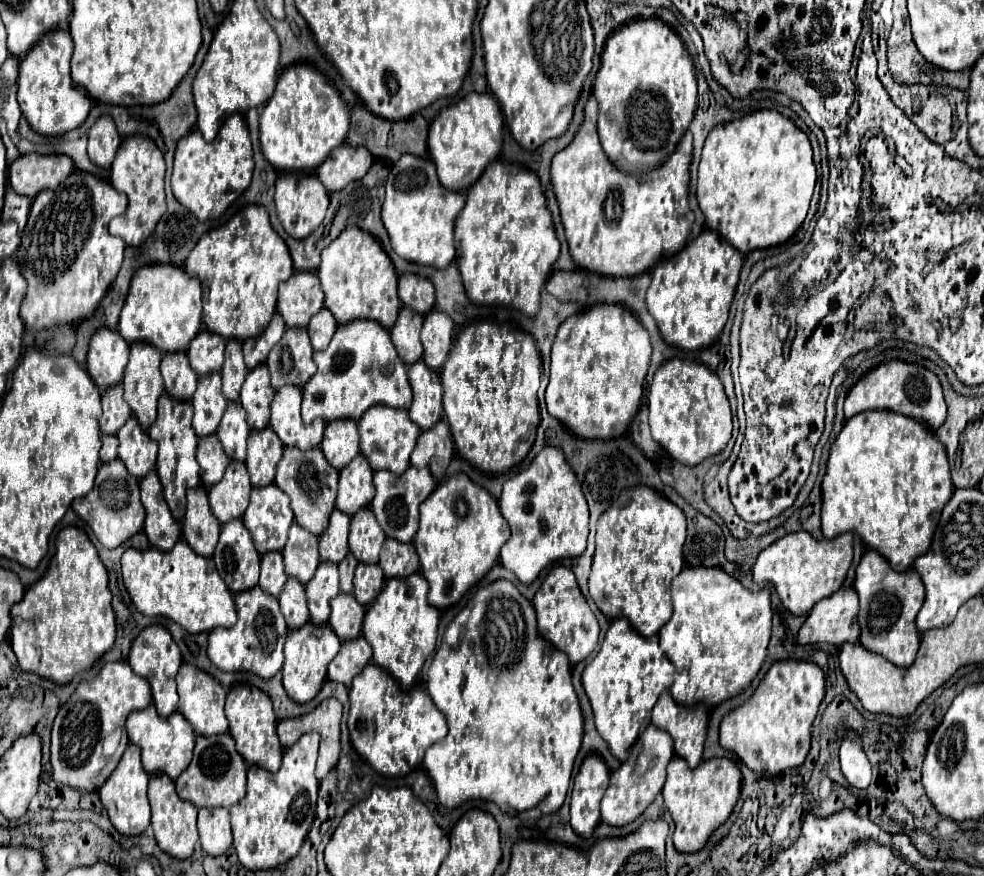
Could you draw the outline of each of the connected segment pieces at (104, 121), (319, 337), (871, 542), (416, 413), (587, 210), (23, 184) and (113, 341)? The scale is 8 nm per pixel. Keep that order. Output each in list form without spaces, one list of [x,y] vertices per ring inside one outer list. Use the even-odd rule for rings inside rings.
[[[103,115],[95,121],[95,125],[89,131],[89,157],[97,167],[111,169],[111,163],[115,159],[115,153],[121,145],[121,137],[113,125],[113,119],[109,115]]]
[[[323,307],[307,327],[309,337],[311,337],[311,347],[315,351],[325,349],[329,345],[333,333],[335,333],[335,329],[337,329],[337,321],[335,321],[333,313],[327,307]]]
[[[869,409],[851,417],[831,445],[827,471],[823,477],[821,531],[827,539],[833,539],[845,531],[857,531],[871,549],[879,551],[881,557],[893,565],[893,569],[905,571],[911,569],[913,561],[929,549],[941,509],[953,491],[955,487],[951,481],[945,447],[925,425],[895,411]]]
[[[423,361],[409,365],[407,377],[413,387],[413,403],[409,409],[409,417],[421,427],[421,431],[425,431],[433,427],[443,413],[441,379],[439,373],[429,369]]]
[[[589,97],[585,121],[575,139],[553,157],[551,185],[561,209],[567,243],[573,261],[593,273],[609,277],[635,277],[649,271],[659,259],[681,251],[693,227],[689,209],[689,165],[693,135],[687,131],[675,153],[649,173],[649,181],[621,173],[605,157],[597,135],[597,101]],[[611,197],[611,207],[607,205]]]
[[[21,155],[9,167],[11,187],[25,195],[35,197],[45,189],[55,189],[73,171],[73,159],[69,155]]]
[[[103,327],[91,337],[87,353],[87,373],[101,391],[123,381],[127,361],[129,343],[117,331]]]

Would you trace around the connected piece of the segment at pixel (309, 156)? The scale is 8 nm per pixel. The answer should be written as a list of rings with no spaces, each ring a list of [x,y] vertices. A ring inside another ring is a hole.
[[[291,65],[277,79],[277,89],[261,117],[261,151],[265,159],[283,171],[313,171],[329,153],[345,143],[349,109],[339,91],[311,65]]]

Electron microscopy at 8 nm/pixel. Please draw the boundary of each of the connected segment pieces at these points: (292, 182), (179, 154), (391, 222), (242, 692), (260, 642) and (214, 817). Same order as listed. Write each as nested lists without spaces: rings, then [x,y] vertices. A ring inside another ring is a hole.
[[[285,173],[277,179],[275,185],[275,207],[277,207],[277,217],[283,223],[285,231],[295,239],[303,239],[321,225],[329,207],[329,193],[321,185],[321,181],[317,181],[315,175]]]
[[[231,115],[221,127],[215,141],[207,143],[201,131],[193,129],[175,151],[175,165],[171,175],[171,189],[177,201],[185,205],[199,221],[217,219],[225,209],[249,187],[253,173],[253,151],[251,139],[243,115]]]
[[[403,155],[393,165],[385,187],[387,187],[387,195],[385,195],[385,201],[383,201],[383,225],[389,233],[393,251],[409,263],[429,265],[429,267],[435,267],[435,269],[445,269],[455,259],[455,253],[457,253],[453,229],[455,229],[457,215],[465,207],[465,195],[449,191],[439,183],[437,171],[435,171],[435,165],[433,165],[431,159],[413,157],[413,155]]]
[[[237,685],[227,693],[227,703],[225,703],[225,715],[229,719],[229,735],[235,739],[237,751],[249,765],[257,765],[261,769],[267,769],[271,773],[277,773],[281,767],[281,757],[283,757],[283,747],[277,739],[275,727],[277,727],[277,717],[273,713],[273,705],[265,693],[261,693],[255,687],[249,685]]]
[[[253,587],[235,595],[237,623],[229,629],[213,629],[209,635],[207,655],[221,671],[249,671],[261,679],[271,679],[283,667],[283,643],[287,637],[287,625],[279,611],[277,597]]]
[[[201,809],[199,811],[199,835],[201,849],[219,857],[231,847],[231,825],[229,825],[229,809]]]

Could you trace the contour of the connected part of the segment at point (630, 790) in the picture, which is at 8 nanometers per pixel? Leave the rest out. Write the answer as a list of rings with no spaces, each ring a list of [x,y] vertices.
[[[649,725],[641,737],[637,753],[633,753],[627,761],[621,763],[617,771],[611,773],[609,787],[601,801],[601,821],[613,827],[623,827],[637,819],[663,789],[665,767],[673,759],[673,755],[673,739],[669,737],[669,733],[657,729],[655,725]]]

